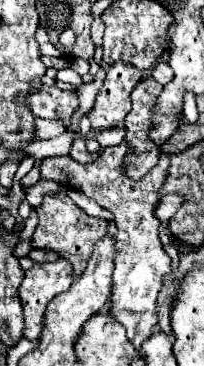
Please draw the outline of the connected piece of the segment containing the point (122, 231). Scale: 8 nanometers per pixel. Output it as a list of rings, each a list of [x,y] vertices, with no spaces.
[[[125,142],[109,146],[99,161],[95,163],[77,163],[71,157],[49,157],[43,159],[43,179],[57,181],[65,187],[75,187],[87,197],[95,199],[101,207],[115,215],[117,235],[115,235],[115,273],[113,273],[113,291],[109,313],[111,317],[127,329],[129,341],[139,349],[145,339],[153,335],[157,325],[157,295],[161,291],[165,275],[171,273],[171,259],[163,251],[157,229],[159,221],[153,215],[159,201],[161,185],[165,183],[169,155],[159,155],[159,163],[139,181],[131,181],[121,173],[128,147]]]

